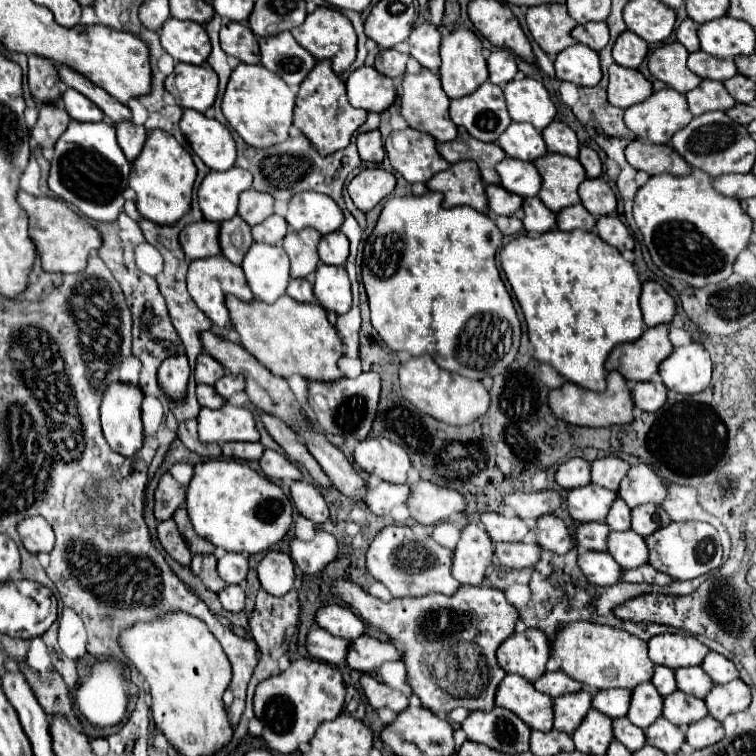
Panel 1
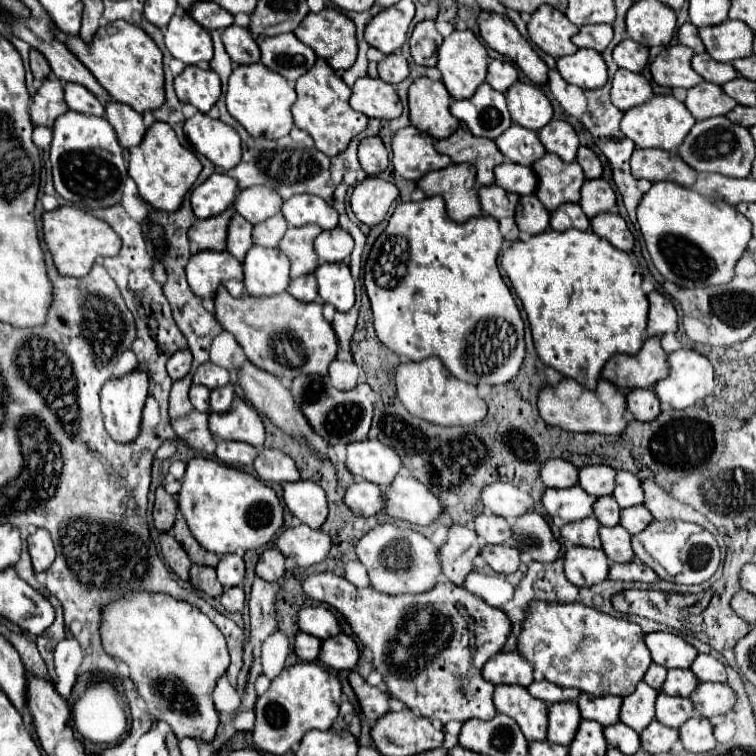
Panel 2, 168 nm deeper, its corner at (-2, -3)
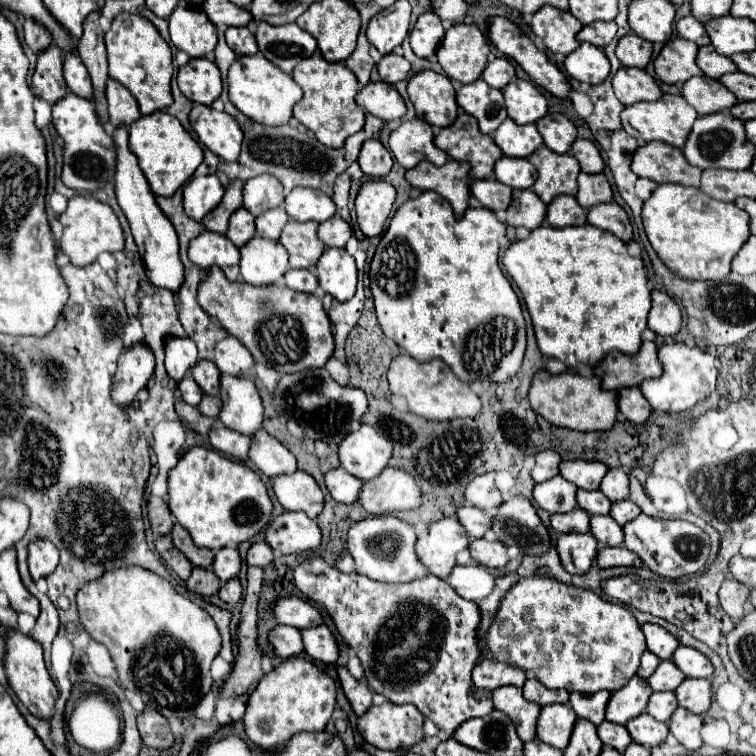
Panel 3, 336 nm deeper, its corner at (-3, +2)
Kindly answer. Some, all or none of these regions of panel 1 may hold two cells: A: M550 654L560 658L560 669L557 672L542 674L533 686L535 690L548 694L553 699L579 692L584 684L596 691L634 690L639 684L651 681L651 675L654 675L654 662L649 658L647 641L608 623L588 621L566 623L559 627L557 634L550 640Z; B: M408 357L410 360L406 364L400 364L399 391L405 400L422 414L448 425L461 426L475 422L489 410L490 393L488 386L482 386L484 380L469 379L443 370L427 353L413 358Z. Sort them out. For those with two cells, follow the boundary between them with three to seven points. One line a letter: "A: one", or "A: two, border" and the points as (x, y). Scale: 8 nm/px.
A: two, border (559, 670), (571, 677), (582, 685)
B: one

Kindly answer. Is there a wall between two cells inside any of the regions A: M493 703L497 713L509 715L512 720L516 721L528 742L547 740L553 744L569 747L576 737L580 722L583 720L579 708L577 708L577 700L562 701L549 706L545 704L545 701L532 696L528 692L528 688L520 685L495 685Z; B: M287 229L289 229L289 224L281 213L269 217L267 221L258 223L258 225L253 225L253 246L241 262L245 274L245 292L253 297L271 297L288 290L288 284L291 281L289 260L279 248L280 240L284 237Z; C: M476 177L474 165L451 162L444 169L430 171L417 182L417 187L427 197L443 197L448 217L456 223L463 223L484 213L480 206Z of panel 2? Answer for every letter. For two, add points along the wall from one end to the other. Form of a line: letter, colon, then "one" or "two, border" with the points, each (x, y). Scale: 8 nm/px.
A: two, border (549, 706), (547, 708), (547, 732), (545, 737), (547, 739)
B: two, border (253, 244), (266, 247), (278, 248)
C: one

